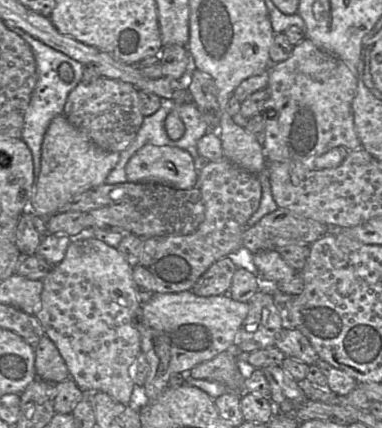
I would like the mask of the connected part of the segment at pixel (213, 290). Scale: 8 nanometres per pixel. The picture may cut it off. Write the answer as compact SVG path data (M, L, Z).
M229 257L212 264L197 280L191 292L197 296L209 297L228 294L237 266Z

